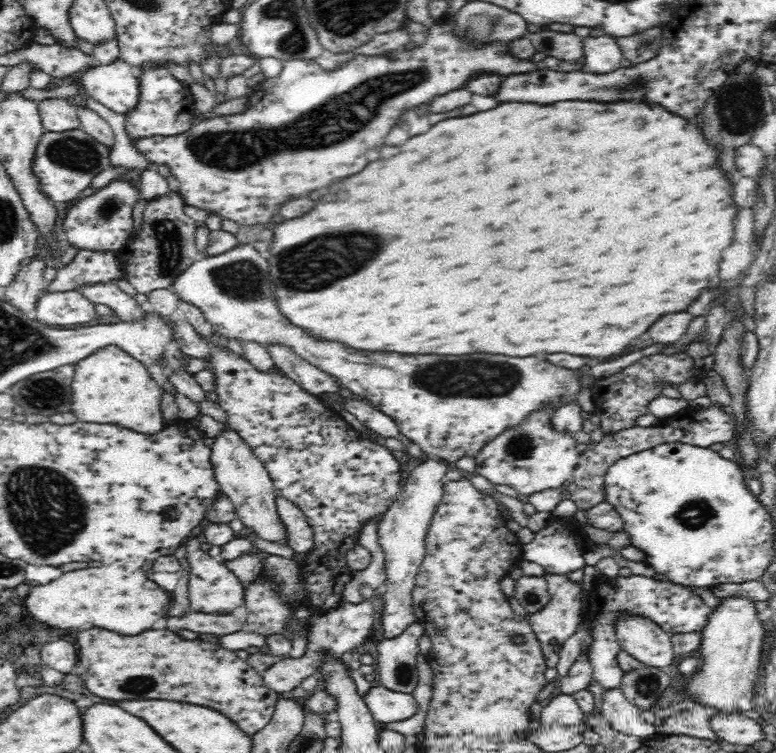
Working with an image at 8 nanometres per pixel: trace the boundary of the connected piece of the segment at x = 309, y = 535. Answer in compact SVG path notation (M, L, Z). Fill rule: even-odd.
M277 496L277 511L286 527L287 534L290 534L290 548L301 557L310 553L314 548L314 531L311 528L306 515L291 500Z

